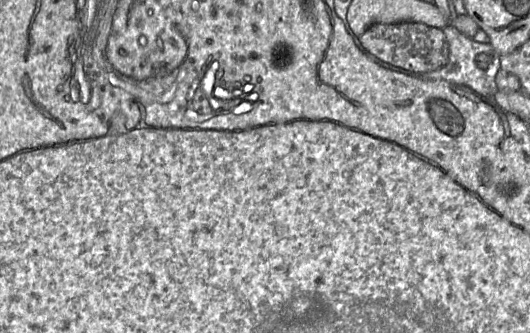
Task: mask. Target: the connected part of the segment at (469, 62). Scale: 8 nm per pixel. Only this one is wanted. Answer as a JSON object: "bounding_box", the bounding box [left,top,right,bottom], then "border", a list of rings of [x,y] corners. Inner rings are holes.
{"bounding_box":[412,23,501,97],"border":[[[449,23],[442,30],[449,43],[449,59],[447,64],[432,72],[412,75],[425,80],[444,80],[457,85],[467,86],[481,96],[493,97],[497,91],[495,77],[501,68],[500,59],[492,45],[490,43],[479,43],[466,37]],[[480,53],[485,53],[494,57],[494,61],[486,70],[478,68],[475,63],[475,58]]]}

